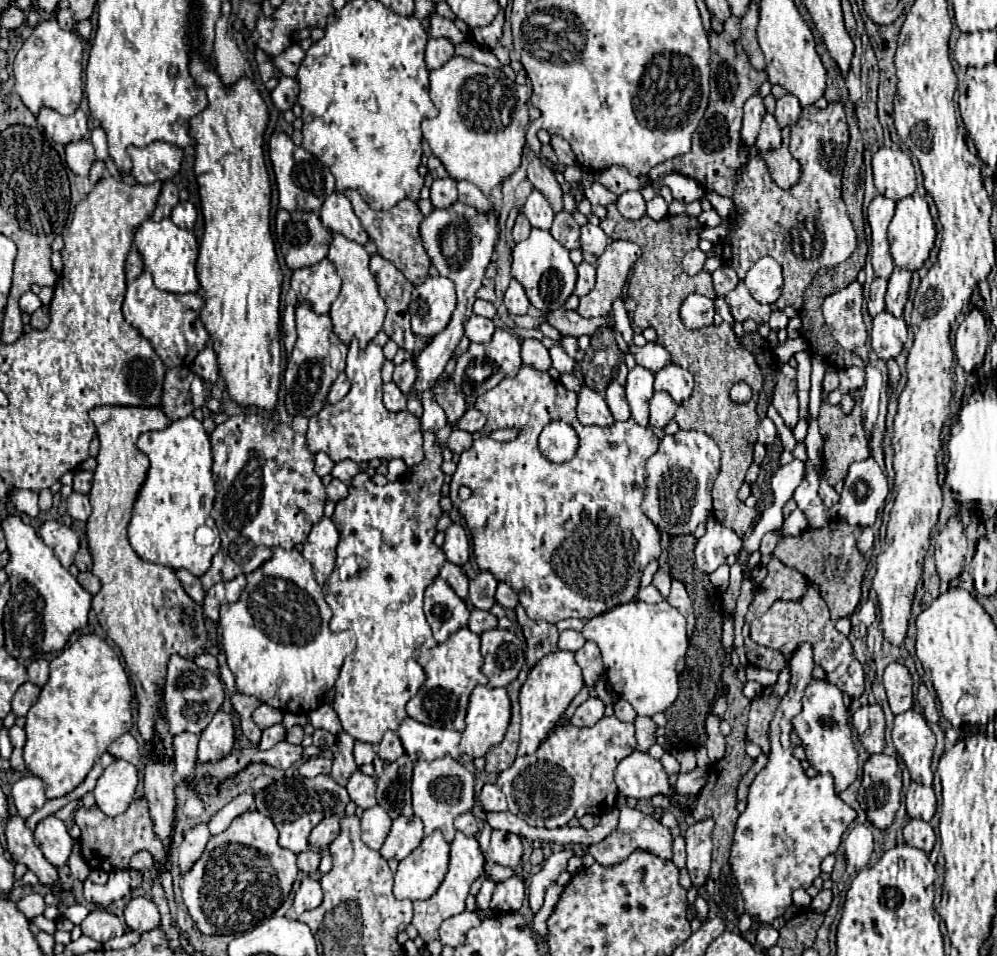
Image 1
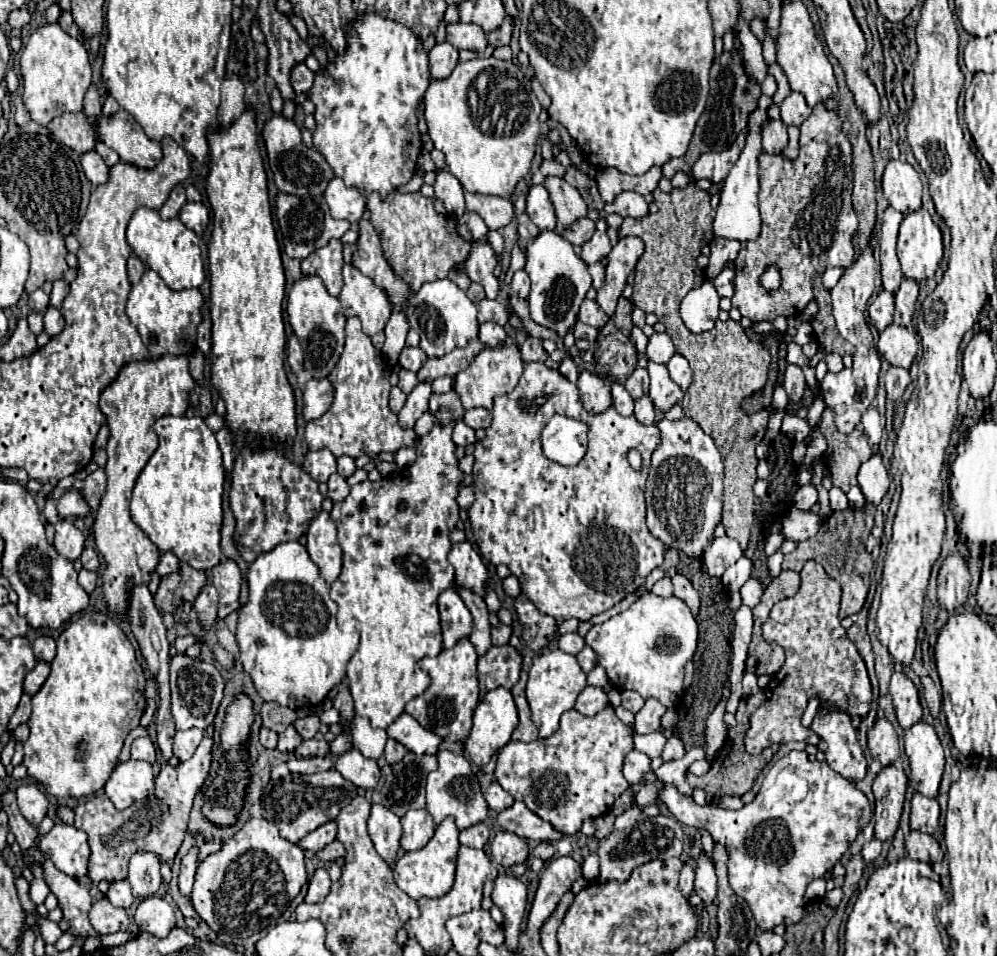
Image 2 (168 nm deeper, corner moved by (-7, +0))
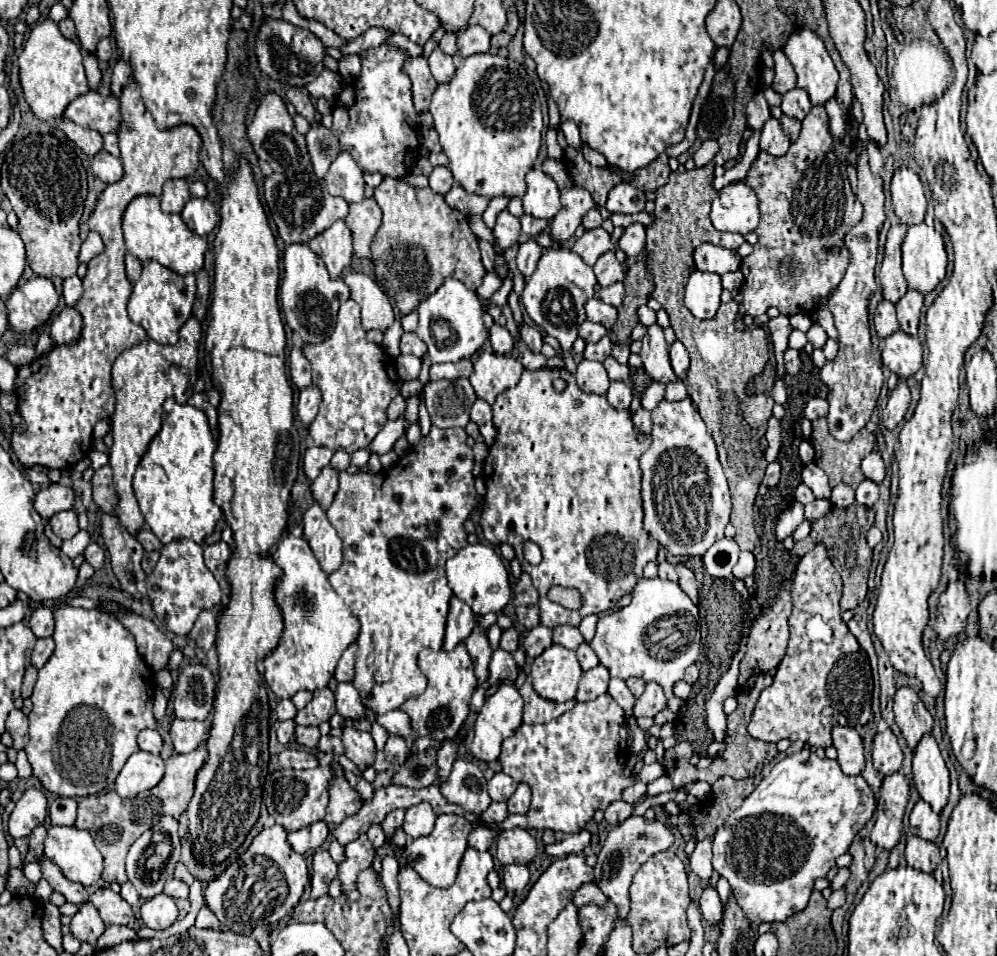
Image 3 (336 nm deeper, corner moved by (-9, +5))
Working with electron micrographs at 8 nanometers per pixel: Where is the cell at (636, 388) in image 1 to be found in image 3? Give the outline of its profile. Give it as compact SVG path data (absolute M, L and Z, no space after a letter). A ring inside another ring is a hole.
M638 407L638 409L632 413L632 421L634 421L634 425L640 429L640 433L650 433L650 429L652 429L650 411L646 411L644 407Z

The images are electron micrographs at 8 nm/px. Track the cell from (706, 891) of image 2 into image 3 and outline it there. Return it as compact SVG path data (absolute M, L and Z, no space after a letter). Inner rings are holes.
M706 885L704 887L698 903L700 903L702 917L708 923L720 923L720 919L722 919L722 901L720 901L718 891L716 891L714 885Z

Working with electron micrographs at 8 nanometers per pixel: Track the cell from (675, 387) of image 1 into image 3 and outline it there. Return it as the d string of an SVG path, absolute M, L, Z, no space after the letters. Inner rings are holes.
M674 341L674 345L670 347L670 361L672 361L672 369L678 377L684 377L686 371L688 371L688 365L690 365L690 359L688 359L688 351L686 347L680 343L680 341Z

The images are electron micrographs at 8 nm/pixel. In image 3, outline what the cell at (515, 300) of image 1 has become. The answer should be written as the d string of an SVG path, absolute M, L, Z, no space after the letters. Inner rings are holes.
M532 239L520 243L520 249L518 249L518 257L516 257L516 263L518 263L518 269L520 273L528 279L534 271L536 271L536 263L542 255L542 247L536 245Z

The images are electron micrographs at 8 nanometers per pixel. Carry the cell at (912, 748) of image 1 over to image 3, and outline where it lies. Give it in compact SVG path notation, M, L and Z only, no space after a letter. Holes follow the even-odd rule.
M926 733L916 745L912 769L914 769L914 785L920 797L926 803L930 803L930 807L936 813L940 813L948 801L950 777L948 777L946 761L932 733Z

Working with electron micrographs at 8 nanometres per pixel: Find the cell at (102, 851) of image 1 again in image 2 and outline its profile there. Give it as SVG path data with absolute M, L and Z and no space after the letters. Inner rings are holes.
M212 728L204 732L204 740L200 742L200 746L196 748L190 760L180 762L178 766L170 766L170 764L162 766L156 778L156 790L146 800L138 800L126 810L114 808L110 798L104 796L102 792L80 802L74 810L76 812L74 826L88 834L88 844L92 850L88 878L96 884L100 880L108 880L108 882L126 880L128 860L138 848L146 848L154 852L156 856L160 856L162 862L174 858L186 836L192 800L200 792L210 772L210 762L212 762ZM158 812L160 812L160 822L158 822Z

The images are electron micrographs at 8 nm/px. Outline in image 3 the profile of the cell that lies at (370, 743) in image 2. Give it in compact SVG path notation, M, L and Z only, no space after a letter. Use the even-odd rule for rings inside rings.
M340 683L334 695L336 695L336 713L340 717L354 721L366 719L366 707L362 705L360 695L352 683Z

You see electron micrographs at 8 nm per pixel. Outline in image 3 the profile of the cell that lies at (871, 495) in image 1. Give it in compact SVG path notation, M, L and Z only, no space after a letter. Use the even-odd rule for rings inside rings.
M872 451L870 455L866 455L862 459L862 473L866 479L870 479L874 483L882 483L884 475L886 475L886 467L884 467L884 461L878 451Z

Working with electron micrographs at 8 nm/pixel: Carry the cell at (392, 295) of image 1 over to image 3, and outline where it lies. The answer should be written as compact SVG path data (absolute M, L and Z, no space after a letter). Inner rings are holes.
M364 199L360 203L352 203L348 219L344 219L344 221L346 221L348 229L352 231L354 255L360 259L372 261L370 243L372 243L376 231L380 229L380 221L382 221L382 211L380 211L378 203L374 199Z

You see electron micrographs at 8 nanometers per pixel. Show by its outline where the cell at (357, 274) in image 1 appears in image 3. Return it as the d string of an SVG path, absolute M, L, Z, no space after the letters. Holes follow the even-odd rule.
M348 273L344 283L350 287L350 297L362 307L362 327L386 331L394 321L394 311L382 287L364 273Z

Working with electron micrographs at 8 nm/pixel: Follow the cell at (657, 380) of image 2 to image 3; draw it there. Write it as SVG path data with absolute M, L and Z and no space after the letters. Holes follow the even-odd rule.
M650 325L648 333L642 339L642 353L640 353L642 361L644 361L644 369L646 373L658 381L658 383L674 383L678 381L676 373L672 371L670 359L668 359L668 345L664 341L664 331L658 325Z

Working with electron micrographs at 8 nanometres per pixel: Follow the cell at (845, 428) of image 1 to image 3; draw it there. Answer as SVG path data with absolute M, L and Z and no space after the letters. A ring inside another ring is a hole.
M816 419L816 421L812 421L812 439L810 439L810 443L814 445L814 451L816 451L816 465L828 475L830 487L836 487L838 483L848 483L850 487L858 487L866 479L860 471L860 461L874 449L874 445L876 445L874 433L862 429L850 441L838 441L830 435L826 419Z

